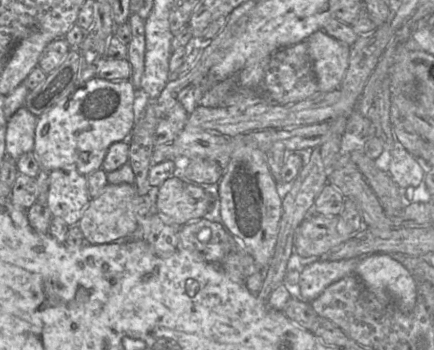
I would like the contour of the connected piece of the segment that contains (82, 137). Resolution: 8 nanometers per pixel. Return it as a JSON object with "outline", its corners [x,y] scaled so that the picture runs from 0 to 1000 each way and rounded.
{"outline":[[[217,217],[94,326],[74,429],[92,486],[118,491],[147,474],[171,474],[203,506],[230,483],[251,417],[281,403],[309,363],[309,263],[300,229],[242,229]]]}

